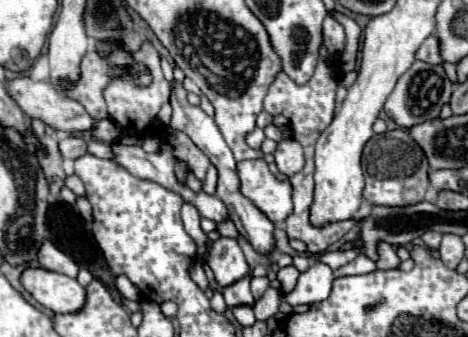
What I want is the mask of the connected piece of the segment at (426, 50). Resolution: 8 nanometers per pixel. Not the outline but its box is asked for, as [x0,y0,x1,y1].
[417,36,441,64]

